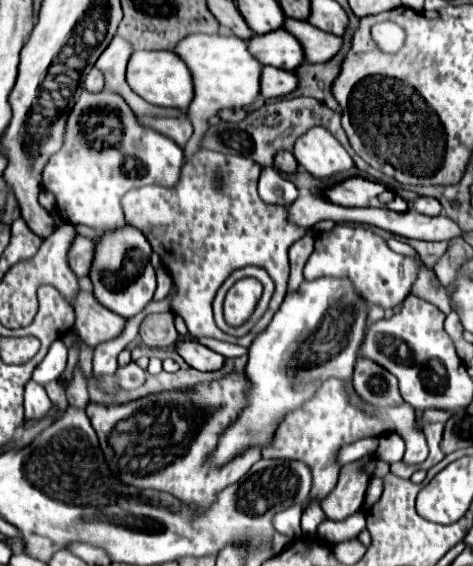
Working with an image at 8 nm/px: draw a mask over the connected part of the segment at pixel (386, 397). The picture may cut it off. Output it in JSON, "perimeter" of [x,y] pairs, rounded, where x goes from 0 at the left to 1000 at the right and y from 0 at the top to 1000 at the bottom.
{"perimeter":[[[757,629],[753,636],[748,686],[782,714],[795,714],[795,717],[850,714],[837,664],[825,661],[816,650],[803,650],[791,636],[770,629]]]}

